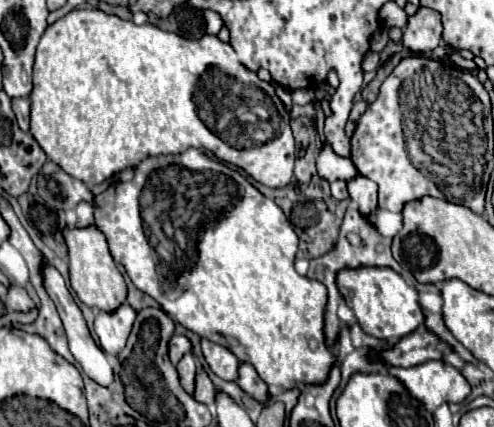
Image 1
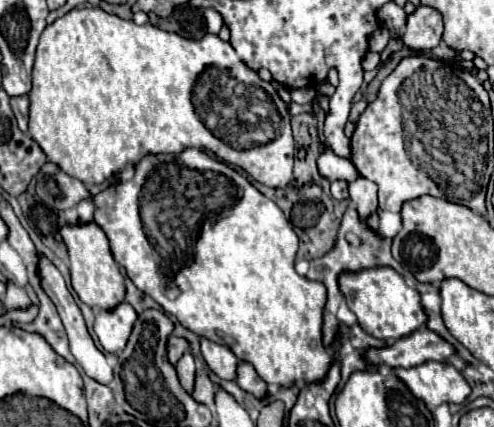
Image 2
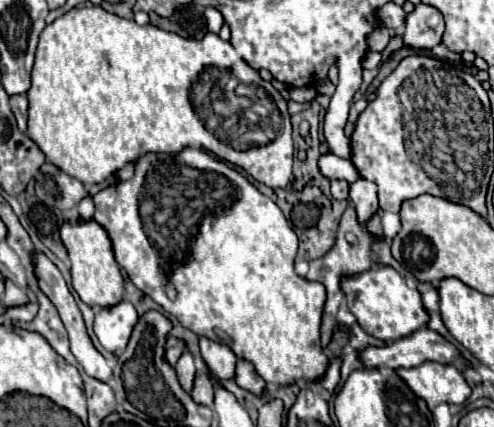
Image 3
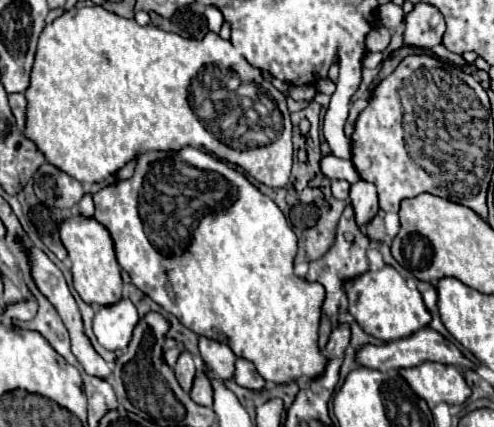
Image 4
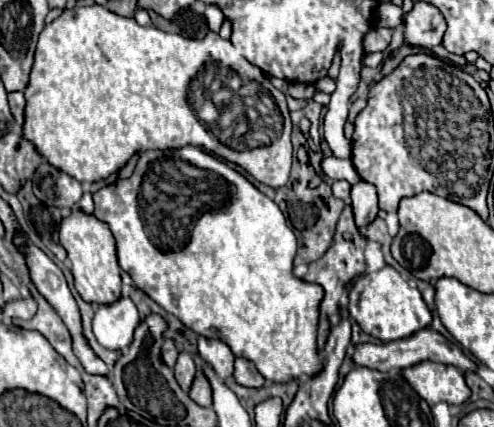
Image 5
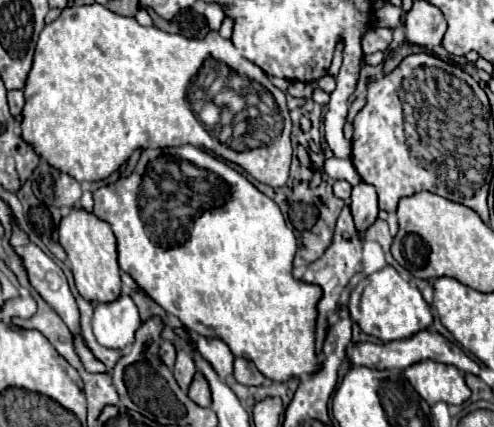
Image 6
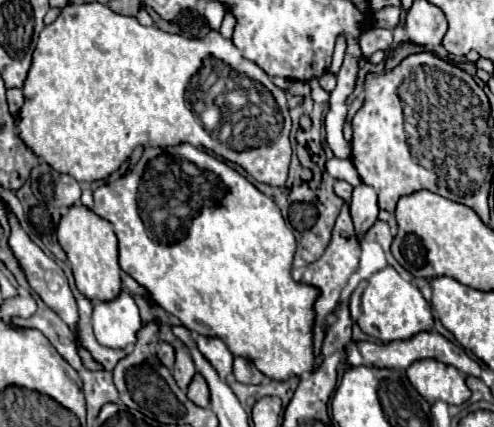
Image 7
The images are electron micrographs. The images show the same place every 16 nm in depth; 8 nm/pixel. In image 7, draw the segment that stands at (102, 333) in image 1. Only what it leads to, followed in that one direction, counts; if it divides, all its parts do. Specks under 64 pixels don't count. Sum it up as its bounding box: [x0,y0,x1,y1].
[92,292,142,350]

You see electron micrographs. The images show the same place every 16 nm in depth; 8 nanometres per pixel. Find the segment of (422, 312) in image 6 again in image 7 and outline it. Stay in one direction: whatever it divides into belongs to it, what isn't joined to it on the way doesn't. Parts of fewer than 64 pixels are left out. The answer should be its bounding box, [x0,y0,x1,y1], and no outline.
[348,266,434,342]

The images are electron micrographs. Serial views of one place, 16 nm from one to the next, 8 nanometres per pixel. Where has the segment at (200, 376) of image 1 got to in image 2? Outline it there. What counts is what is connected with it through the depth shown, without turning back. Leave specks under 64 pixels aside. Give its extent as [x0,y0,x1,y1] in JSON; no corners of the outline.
[192,360,216,406]

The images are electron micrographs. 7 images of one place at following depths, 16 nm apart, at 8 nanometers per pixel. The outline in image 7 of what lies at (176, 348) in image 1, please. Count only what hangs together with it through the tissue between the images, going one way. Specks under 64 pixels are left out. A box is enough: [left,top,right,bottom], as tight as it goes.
[158,342,174,368]

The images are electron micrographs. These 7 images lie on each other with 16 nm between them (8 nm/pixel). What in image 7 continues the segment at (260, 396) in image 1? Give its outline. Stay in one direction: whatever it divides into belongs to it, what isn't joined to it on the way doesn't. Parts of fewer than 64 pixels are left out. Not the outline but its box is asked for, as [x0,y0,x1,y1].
[234,358,264,384]

